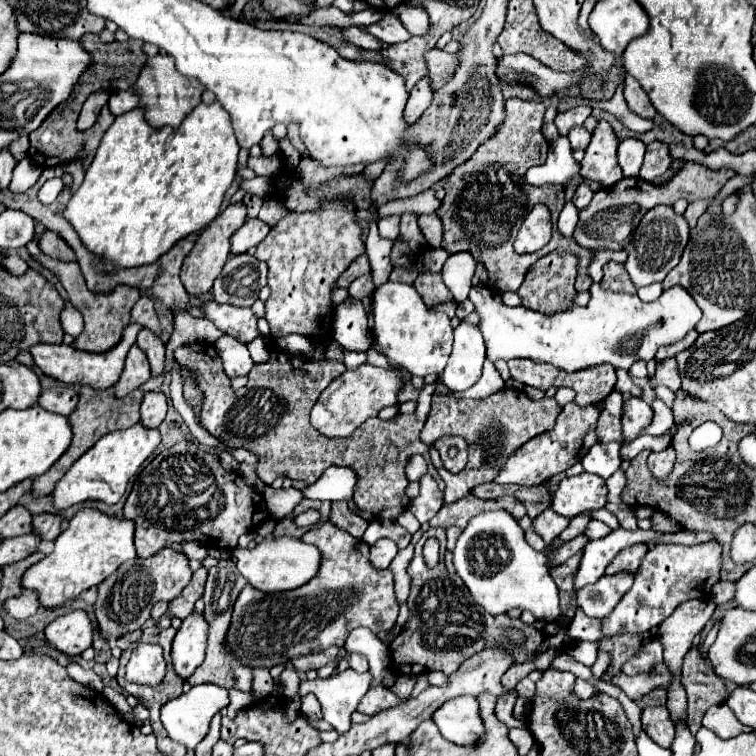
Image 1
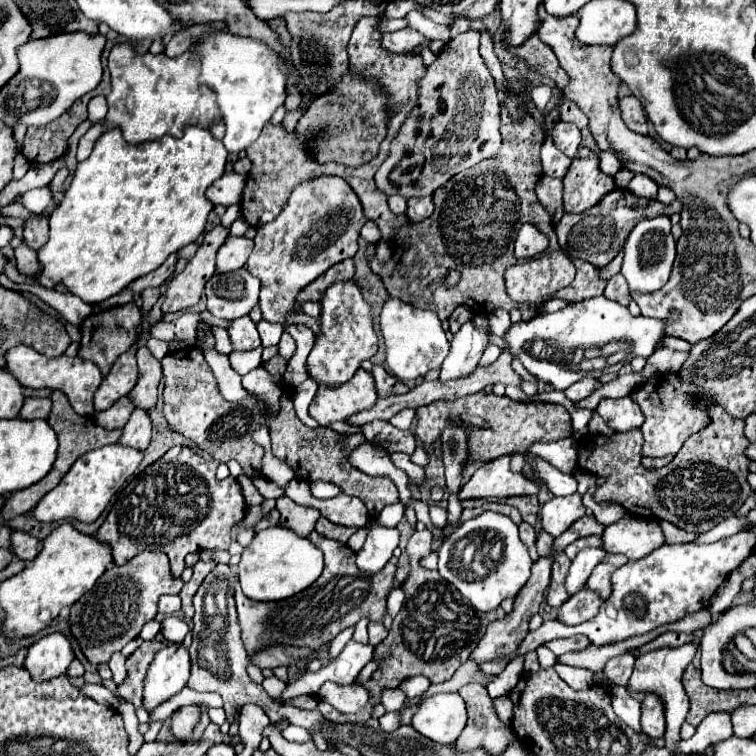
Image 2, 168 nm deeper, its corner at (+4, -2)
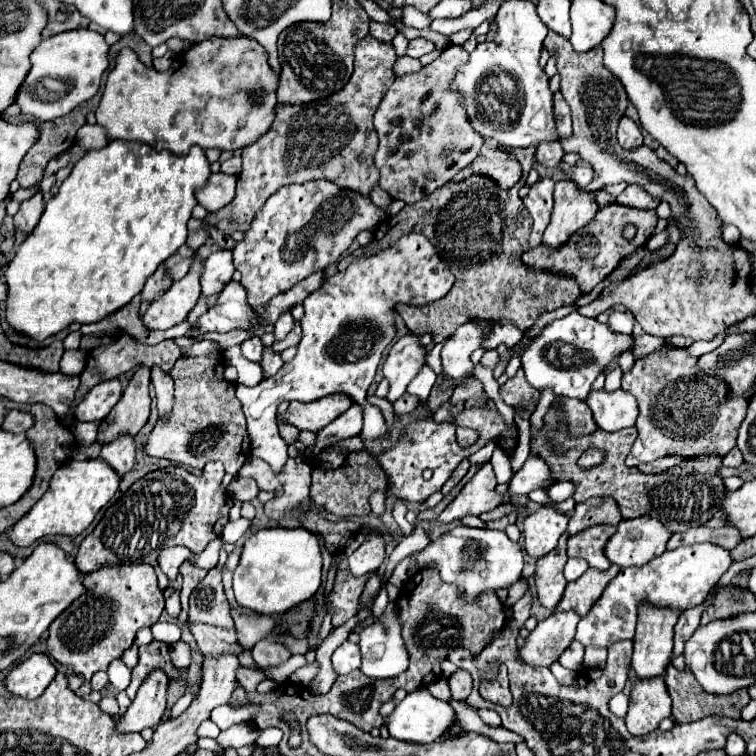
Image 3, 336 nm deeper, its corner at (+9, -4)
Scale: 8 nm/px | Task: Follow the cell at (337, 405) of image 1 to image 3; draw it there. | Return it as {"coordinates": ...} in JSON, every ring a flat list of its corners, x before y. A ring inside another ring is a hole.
{"coordinates":[[346,394,324,396,316,402,290,402,286,420,300,430,318,432,326,424,336,420,342,412,346,412,352,404,352,398]]}

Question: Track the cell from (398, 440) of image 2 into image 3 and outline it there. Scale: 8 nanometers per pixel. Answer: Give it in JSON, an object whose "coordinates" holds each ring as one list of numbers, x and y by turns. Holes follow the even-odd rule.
{"coordinates":[[422,234,402,236,384,252,352,262,346,272,336,272,326,278,322,288,304,300,304,318,300,320,304,336,296,356,286,362,276,376,264,378,256,386,236,384,236,396,242,402,248,422,252,456,266,460,276,474,282,472,290,456,288,444,282,440,280,432,276,432,278,406,284,400,312,402,336,392,344,392,356,404,364,406,362,438,386,438,388,428,384,416,378,406,366,402,366,390,374,378,384,348,394,338,394,306,398,302,414,306,430,304,446,296,452,284,454,274]]}

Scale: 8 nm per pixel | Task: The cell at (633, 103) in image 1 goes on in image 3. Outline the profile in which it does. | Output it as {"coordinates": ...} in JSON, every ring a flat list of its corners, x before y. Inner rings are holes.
{"coordinates":[[624,116,618,124,618,140,624,148,636,148,642,144,642,132,640,128,634,124,634,120,630,120,628,116]]}

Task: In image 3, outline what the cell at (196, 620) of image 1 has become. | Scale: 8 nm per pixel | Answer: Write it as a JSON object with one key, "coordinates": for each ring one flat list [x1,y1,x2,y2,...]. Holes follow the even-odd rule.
{"coordinates":[[162,668,152,670,142,682,136,698,132,700,126,714,118,720,120,732,140,732,142,728,158,726,166,712,166,694,170,678]]}

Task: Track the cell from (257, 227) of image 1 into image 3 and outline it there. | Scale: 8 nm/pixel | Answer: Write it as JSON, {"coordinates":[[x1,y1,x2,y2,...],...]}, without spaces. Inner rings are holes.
{"coordinates":[[216,250,206,258,204,274,200,278,202,282,202,296,212,296,220,292,222,284,226,280,232,280,234,274,234,258,232,250]]}

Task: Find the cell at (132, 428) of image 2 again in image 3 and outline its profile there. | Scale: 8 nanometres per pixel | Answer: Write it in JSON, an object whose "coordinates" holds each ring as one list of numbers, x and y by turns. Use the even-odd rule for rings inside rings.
{"coordinates":[[120,434,116,440,112,440,110,444,106,444,100,452,100,458,106,460,108,464,112,464,112,468,116,468,116,472,126,474,128,470,132,470,134,462,136,462,136,442,134,436,130,434]]}

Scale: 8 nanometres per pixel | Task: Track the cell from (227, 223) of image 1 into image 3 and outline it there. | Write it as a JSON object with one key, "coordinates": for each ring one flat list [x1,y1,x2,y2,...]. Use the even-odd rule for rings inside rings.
{"coordinates":[[194,254,188,274,182,280,176,280,164,296,154,300,146,314,142,316,144,324,150,330,166,330,174,324,186,320,188,312,200,298,200,276,204,270,204,258]]}

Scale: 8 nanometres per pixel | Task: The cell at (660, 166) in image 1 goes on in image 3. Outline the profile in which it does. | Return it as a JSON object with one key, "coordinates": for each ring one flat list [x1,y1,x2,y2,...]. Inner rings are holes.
{"coordinates":[[632,184,632,186,626,186,626,190,616,198,618,204,624,204,624,206,630,206,630,208,642,208,642,210,654,210,660,200,652,198,644,188,640,188,638,184]]}

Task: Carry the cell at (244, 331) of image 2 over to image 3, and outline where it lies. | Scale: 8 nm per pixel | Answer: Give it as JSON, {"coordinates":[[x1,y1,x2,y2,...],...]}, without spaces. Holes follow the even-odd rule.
{"coordinates":[[252,336,252,338,244,340,244,342,240,344,240,348,242,348,242,354,244,354,248,360,252,360,252,362,260,362,264,344,262,344,262,340,260,340,258,336]]}

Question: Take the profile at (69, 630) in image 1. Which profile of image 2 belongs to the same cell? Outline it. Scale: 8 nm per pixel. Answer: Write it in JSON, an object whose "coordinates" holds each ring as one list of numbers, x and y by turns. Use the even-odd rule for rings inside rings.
{"coordinates":[[55,632,43,636,29,648,23,666,25,670,29,670,33,682,45,682,47,678,65,674,73,658,75,656,71,650,71,642,63,634]]}

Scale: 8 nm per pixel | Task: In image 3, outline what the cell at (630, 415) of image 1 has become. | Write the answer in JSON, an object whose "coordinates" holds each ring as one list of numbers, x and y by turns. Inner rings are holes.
{"coordinates":[[592,390,586,404,590,406,594,414,594,422,600,430,616,432,636,424,638,418,636,398,632,398,624,390,616,390,616,392]]}

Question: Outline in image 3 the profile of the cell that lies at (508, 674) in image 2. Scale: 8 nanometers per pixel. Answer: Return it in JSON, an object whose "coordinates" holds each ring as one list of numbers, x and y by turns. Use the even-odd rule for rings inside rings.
{"coordinates":[[426,688,410,692,386,718,390,736,398,740,406,740,406,742,418,742,418,744,432,744,442,740,454,722,456,722,456,710,450,706,450,702,434,698]]}

